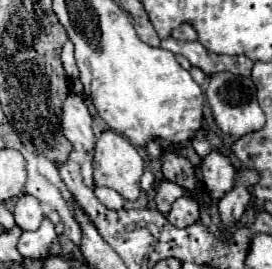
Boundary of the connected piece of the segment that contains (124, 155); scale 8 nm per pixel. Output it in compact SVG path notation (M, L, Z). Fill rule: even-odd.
M113 130L101 132L93 148L93 178L97 186L113 188L125 200L137 200L143 170L143 158L125 136Z

